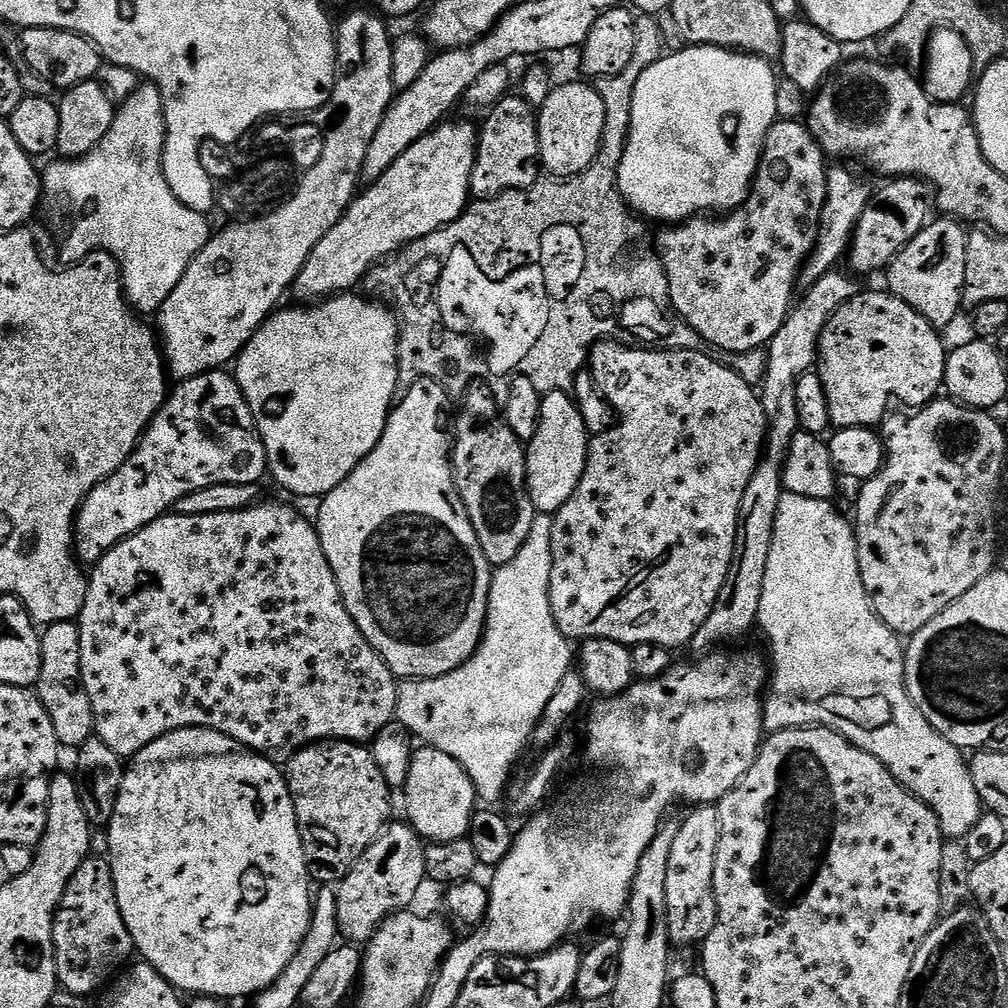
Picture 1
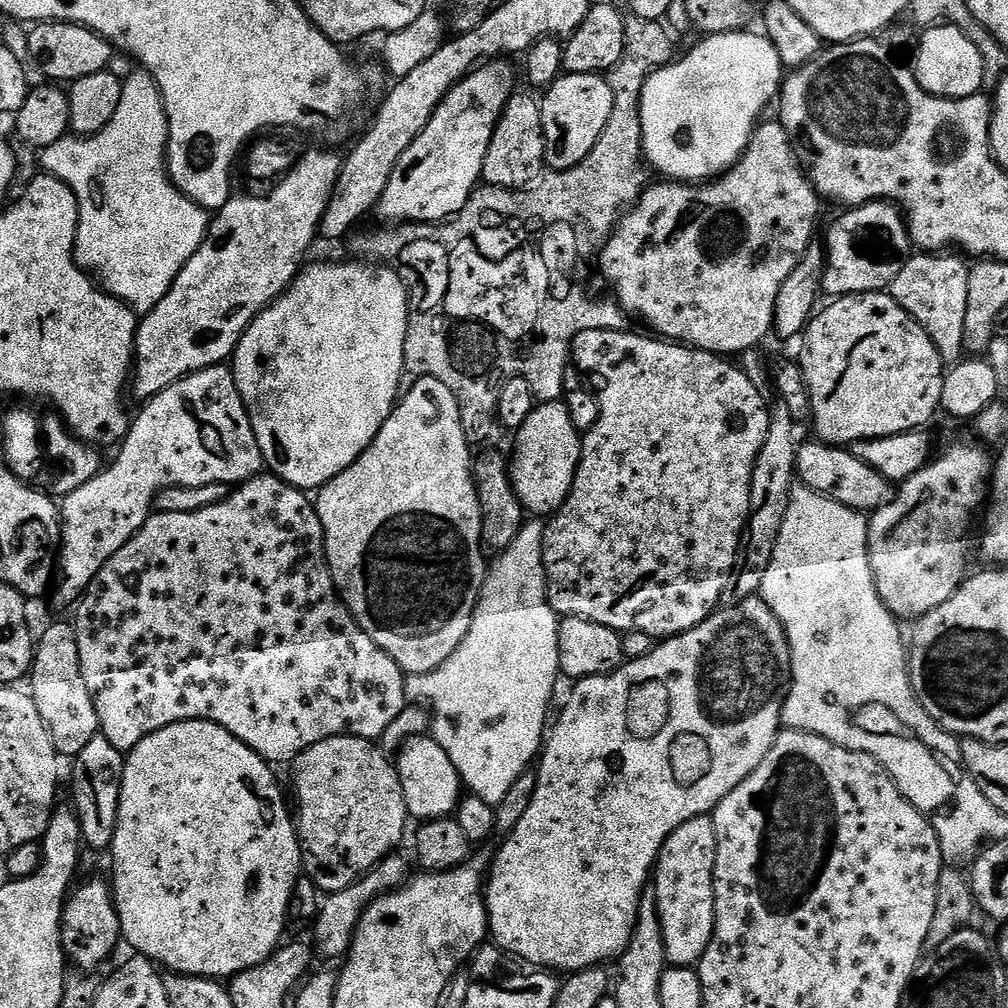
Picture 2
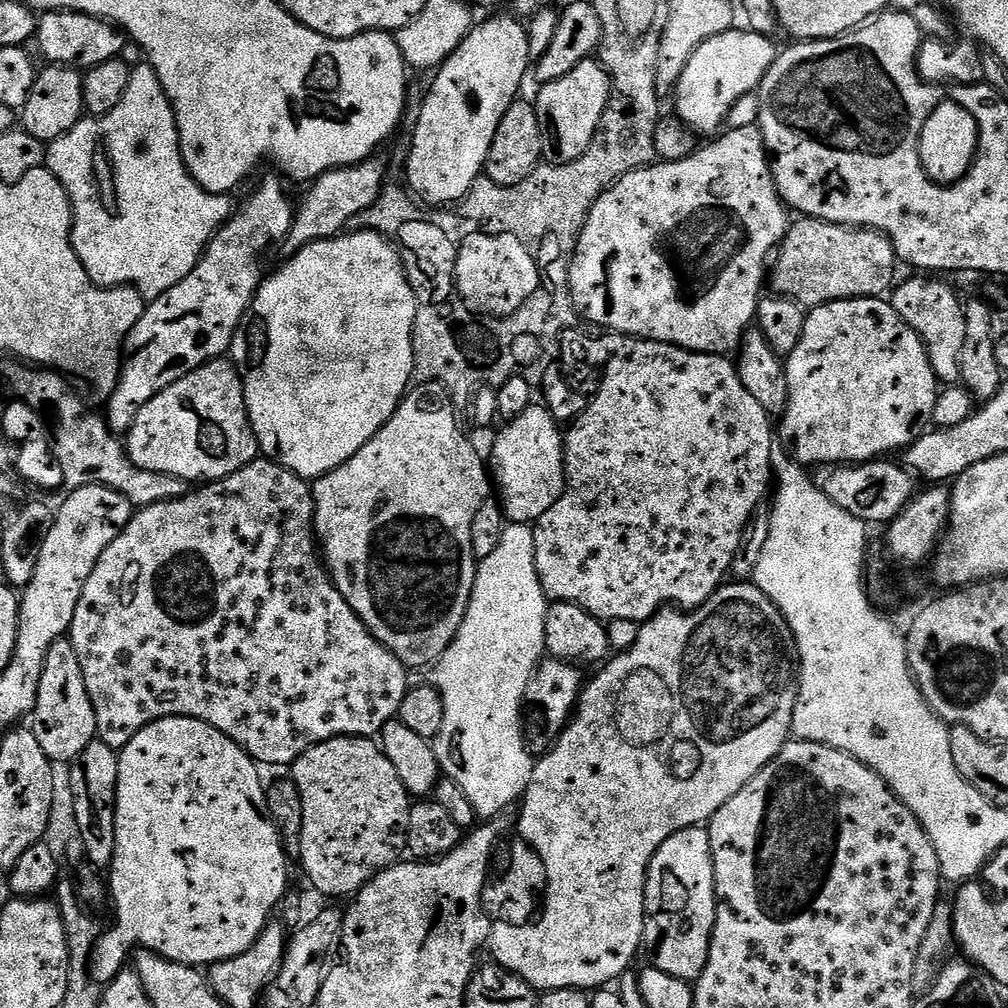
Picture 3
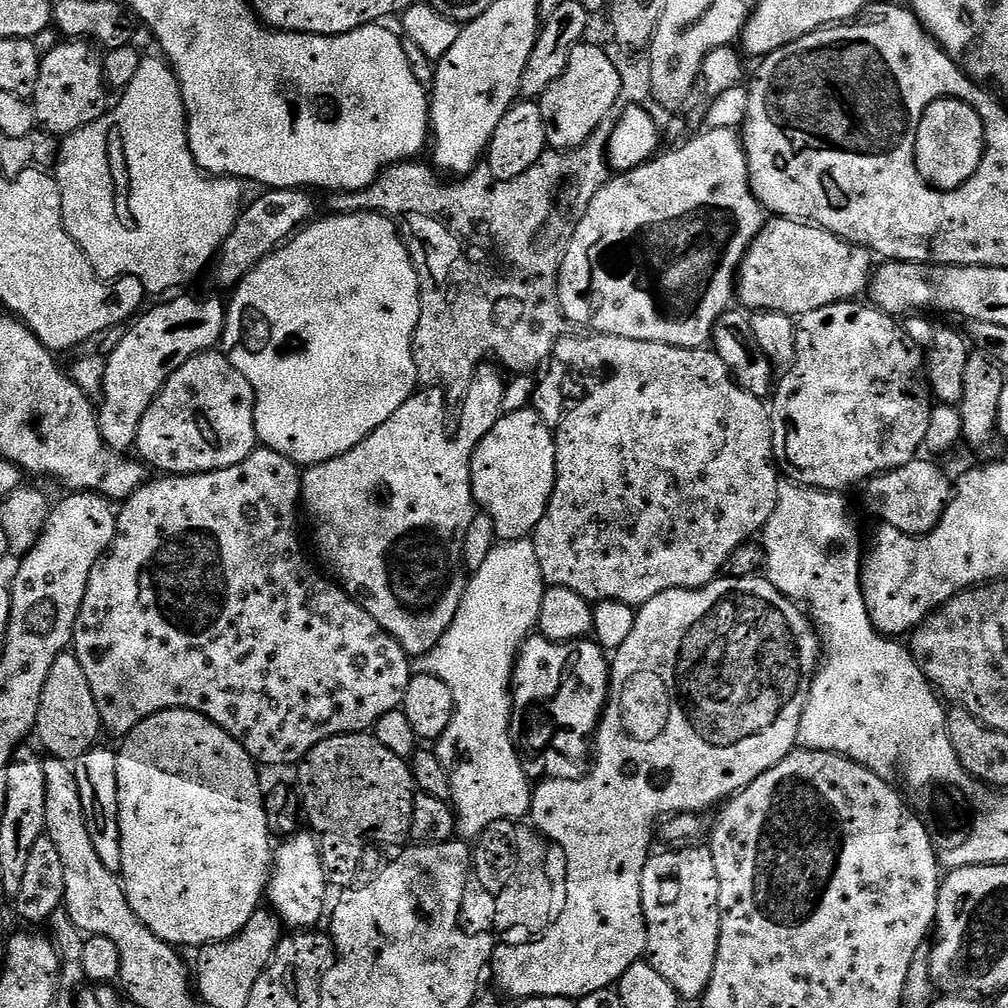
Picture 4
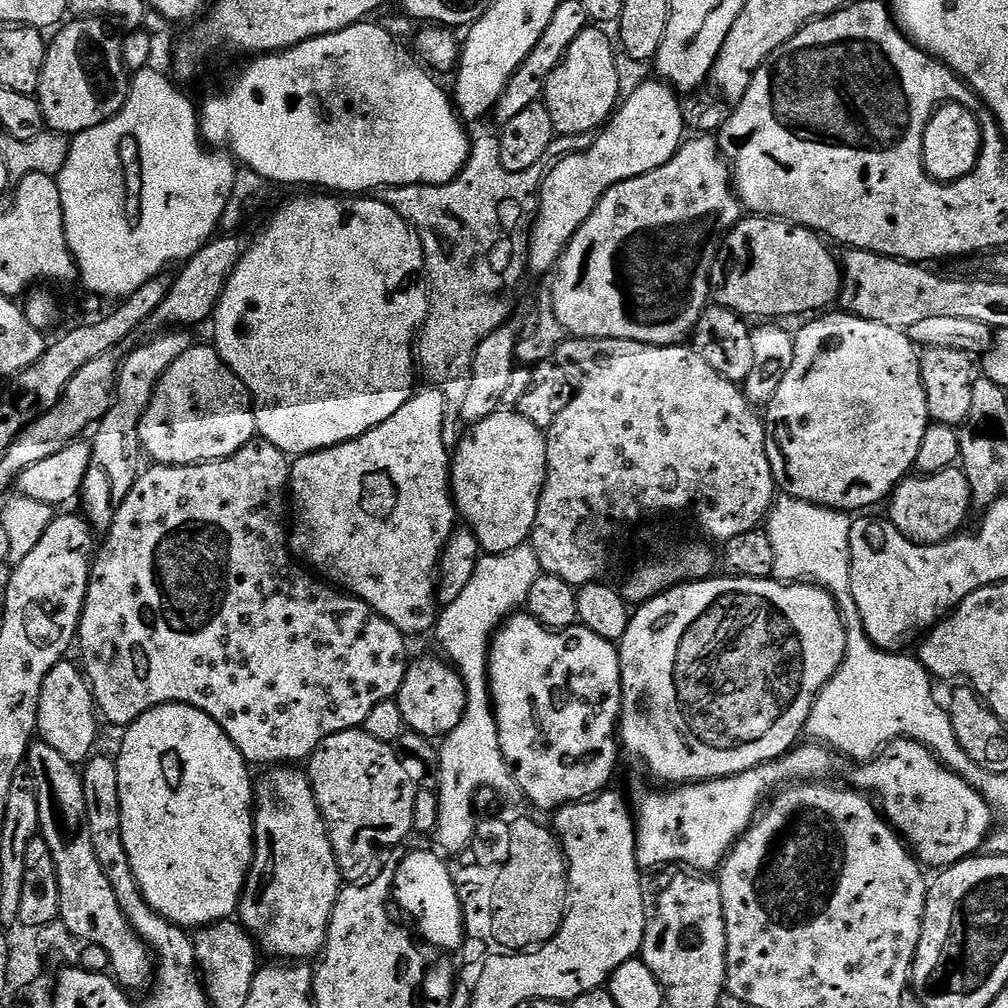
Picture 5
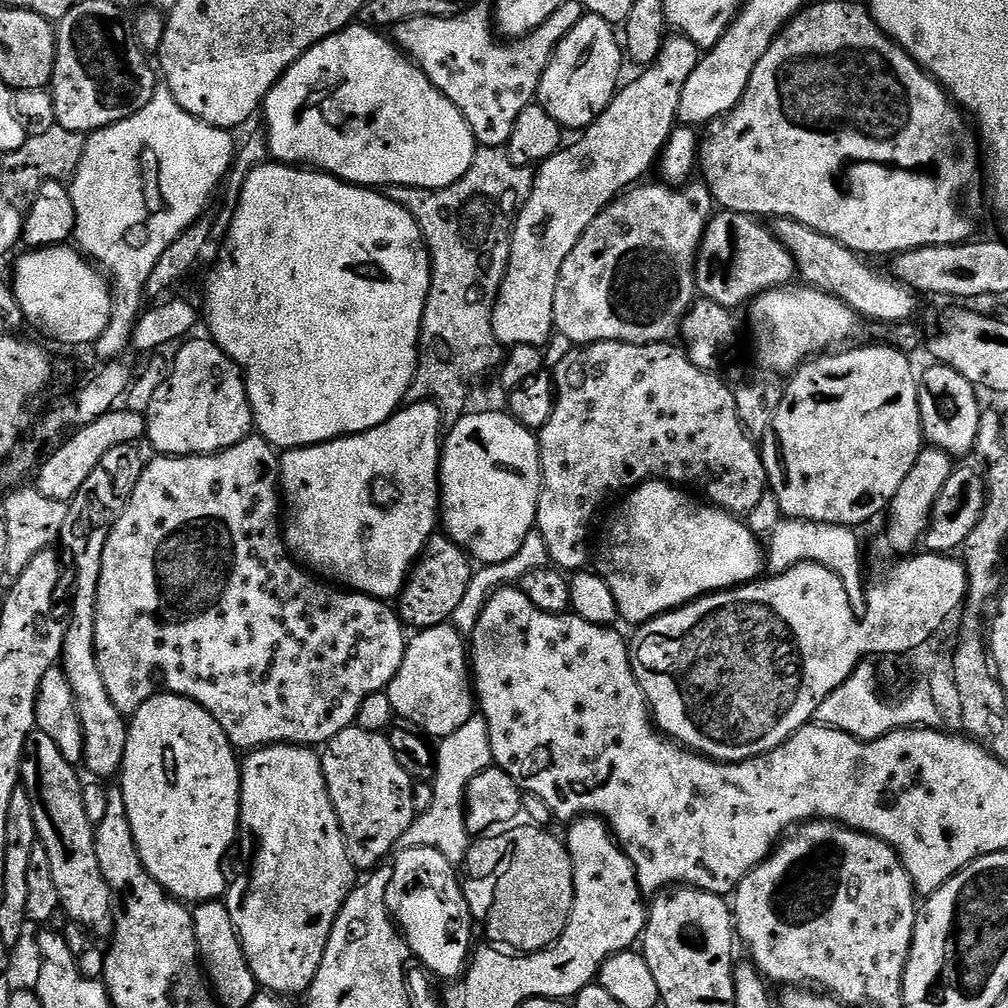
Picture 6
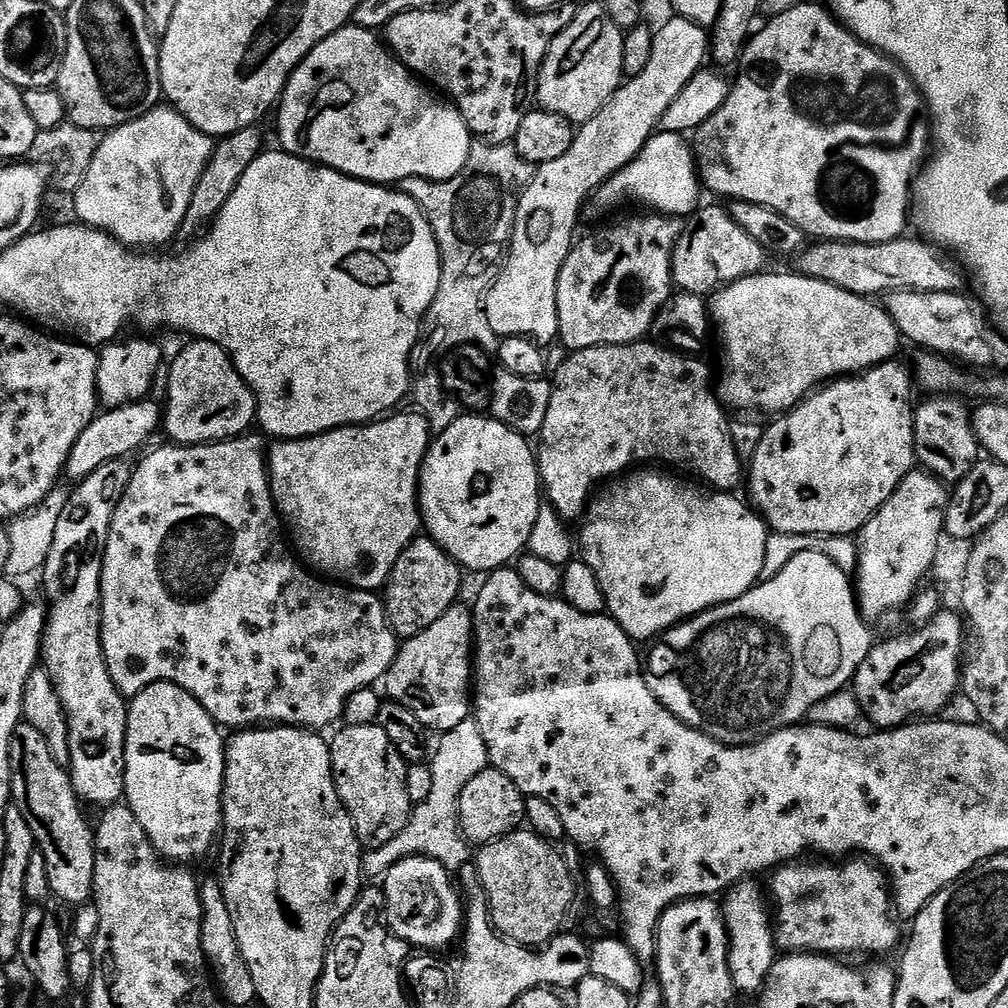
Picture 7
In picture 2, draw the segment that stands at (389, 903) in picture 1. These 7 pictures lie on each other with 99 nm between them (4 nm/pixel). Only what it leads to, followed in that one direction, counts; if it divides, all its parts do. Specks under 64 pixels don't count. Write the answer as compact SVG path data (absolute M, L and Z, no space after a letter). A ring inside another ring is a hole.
M400 854L387 856L376 865L375 869L366 876L361 876L356 883L346 886L346 890L338 890L327 897L328 900L320 908L316 916L316 940L314 939L314 952L317 957L324 960L336 960L347 957L348 949L352 946L352 939L356 937L356 927L362 914L379 896L399 888L409 879L408 864Z

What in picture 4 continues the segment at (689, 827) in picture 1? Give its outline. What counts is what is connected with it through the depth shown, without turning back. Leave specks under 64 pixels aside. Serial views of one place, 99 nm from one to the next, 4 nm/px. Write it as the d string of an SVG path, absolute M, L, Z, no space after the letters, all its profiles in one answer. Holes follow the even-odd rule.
M676 846L672 852L649 855L642 870L642 910L646 922L648 950L646 962L674 986L685 1001L703 997L710 976L714 974L714 958L720 941L720 891L718 890L718 866L714 866L711 847Z

